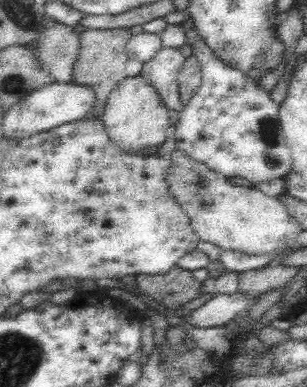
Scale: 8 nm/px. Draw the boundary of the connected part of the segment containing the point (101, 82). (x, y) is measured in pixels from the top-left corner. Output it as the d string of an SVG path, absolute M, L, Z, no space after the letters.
M129 29L111 30L84 30L78 34L78 51L73 63L73 82L80 85L89 85L95 89L97 100L91 114L85 117L95 117L94 114L103 111L109 95L123 77L127 76L125 65L130 59L126 44L131 38Z

